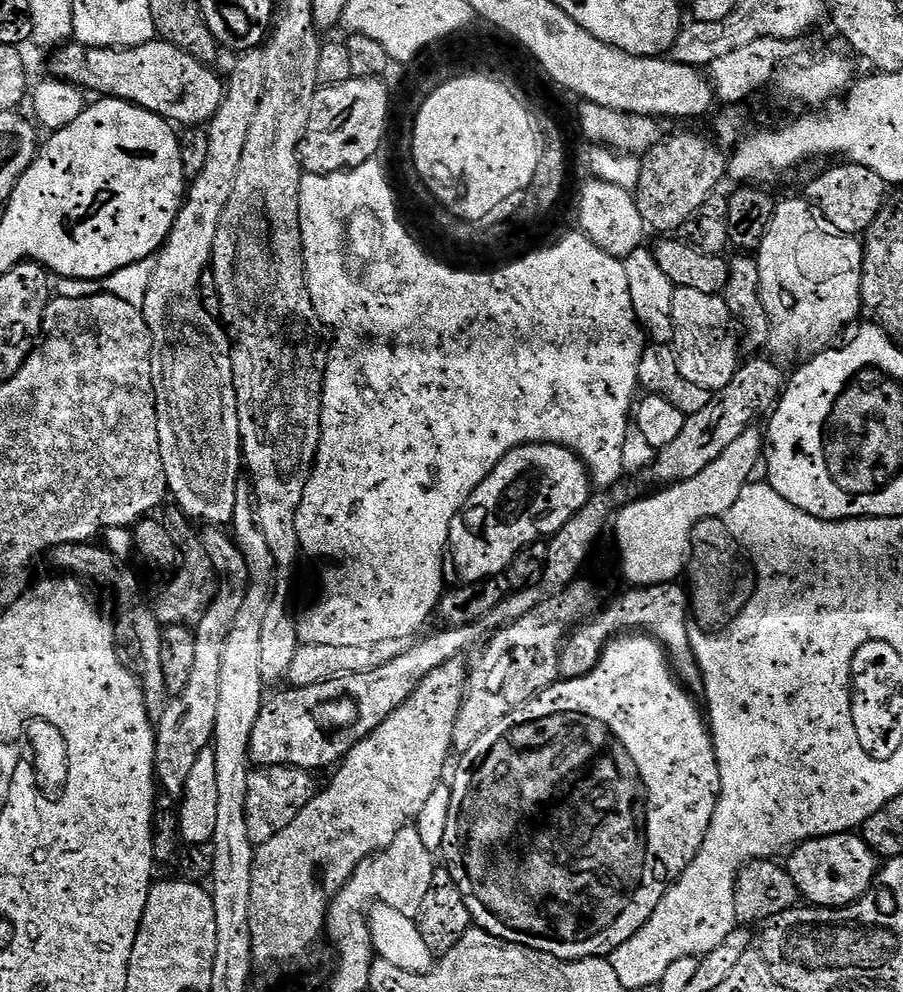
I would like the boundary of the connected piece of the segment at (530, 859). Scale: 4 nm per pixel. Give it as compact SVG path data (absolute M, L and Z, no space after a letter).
M624 634L613 639L605 647L604 653L600 655L600 661L596 663L594 670L590 670L590 674L573 680L561 679L552 684L545 692L534 697L529 704L523 704L521 708L514 710L506 718L494 722L494 726L490 726L490 730L486 730L486 734L482 734L482 738L478 738L478 742L474 742L474 746L470 746L470 750L462 753L459 757L460 765L456 768L456 777L450 780L452 797L450 798L450 814L446 822L446 838L444 839L442 856L448 859L446 861L447 870L454 878L458 890L462 890L462 898L470 910L475 927L485 928L490 934L494 934L511 944L530 946L534 950L554 954L554 958L559 960L589 960L591 956L611 957L612 952L618 950L618 946L622 946L622 942L634 938L634 934L638 934L638 930L642 930L642 926L648 921L650 914L654 914L658 902L662 902L668 889L675 884L686 870L686 866L690 866L690 862L698 854L698 850L708 833L710 822L714 818L714 810L720 797L720 771L716 761L716 751L712 745L712 734L705 717L702 715L701 705L699 708L688 695L690 695L689 689L674 675L668 654L664 651L664 645L655 636L651 634Z

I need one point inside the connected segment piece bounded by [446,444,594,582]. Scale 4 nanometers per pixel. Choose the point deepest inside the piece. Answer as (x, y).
(537, 488)

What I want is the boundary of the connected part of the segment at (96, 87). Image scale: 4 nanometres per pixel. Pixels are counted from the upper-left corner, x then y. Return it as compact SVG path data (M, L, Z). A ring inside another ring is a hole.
M157 38L133 48L87 48L85 44L69 42L57 47L54 55L56 57L52 60L51 72L53 77L67 80L68 83L89 93L100 92L96 94L104 98L137 104L138 107L153 112L154 115L176 126L207 125L208 121L214 118L218 106L222 106L224 101L226 84L222 76L215 72L217 69L203 64L201 60L186 54L186 50L169 44L167 40Z

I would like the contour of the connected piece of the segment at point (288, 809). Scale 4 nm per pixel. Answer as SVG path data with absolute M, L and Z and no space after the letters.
M279 764L269 768L252 770L249 774L249 790L246 798L249 838L259 846L270 842L274 834L282 834L305 806L312 801L318 791L318 784L312 781L313 773L306 768L291 768L289 764Z

